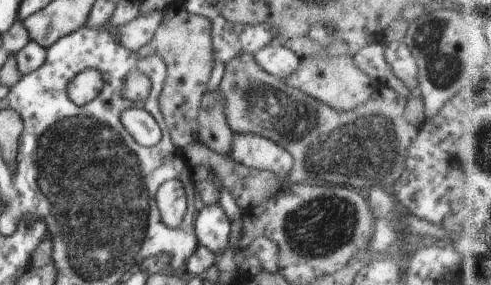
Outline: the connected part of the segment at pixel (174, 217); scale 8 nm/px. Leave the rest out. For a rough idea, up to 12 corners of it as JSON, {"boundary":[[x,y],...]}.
{"boundary":[[182,181],[160,185],[155,194],[161,221],[180,227],[188,209]]}

